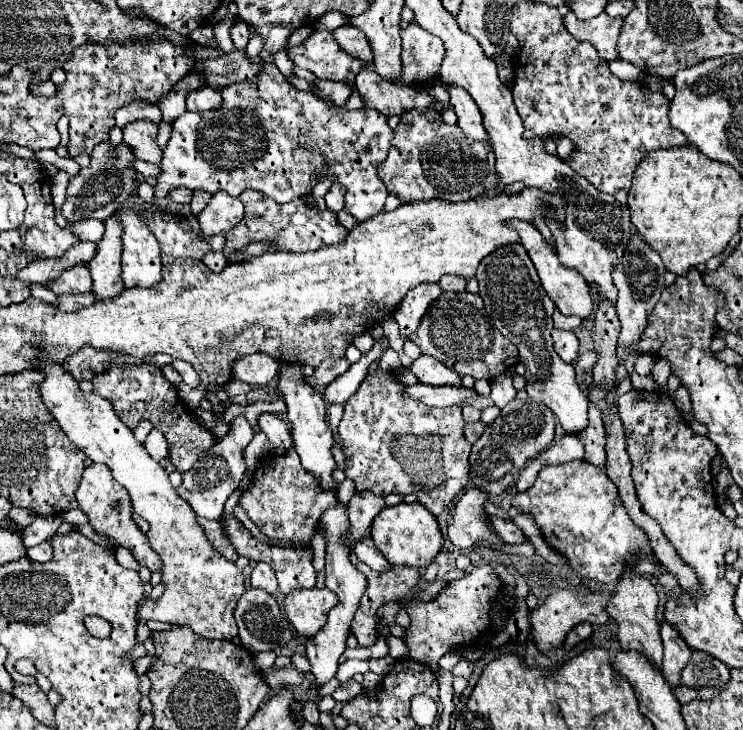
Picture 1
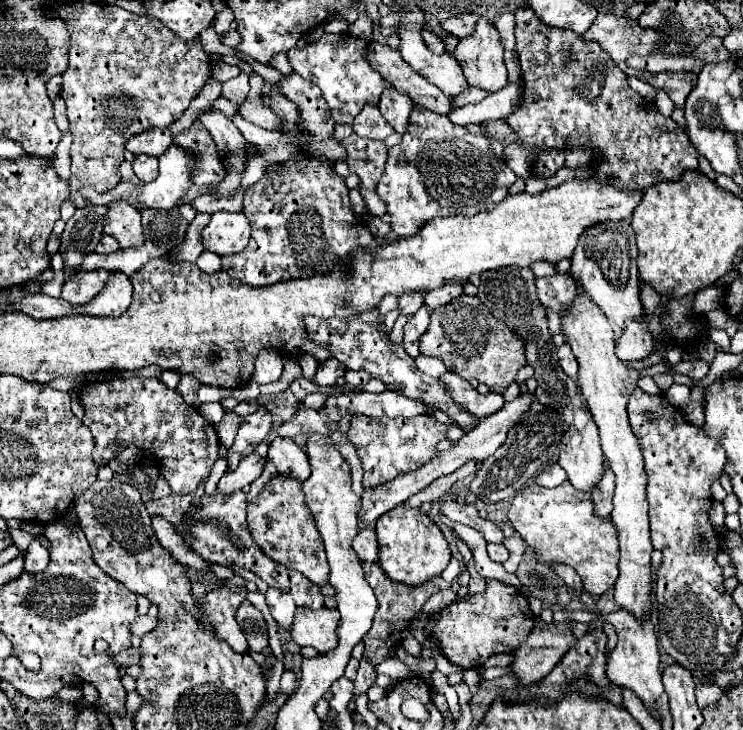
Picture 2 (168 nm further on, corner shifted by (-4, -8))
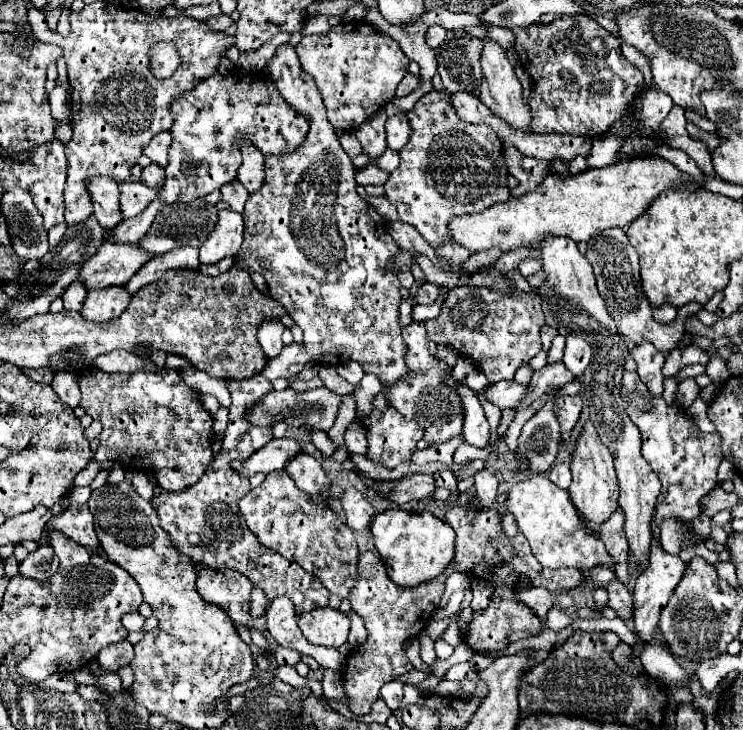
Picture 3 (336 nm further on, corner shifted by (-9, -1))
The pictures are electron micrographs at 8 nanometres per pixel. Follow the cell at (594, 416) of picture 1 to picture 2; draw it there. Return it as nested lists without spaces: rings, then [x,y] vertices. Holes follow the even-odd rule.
[[[605,464],[603,468],[603,478],[597,482],[597,486],[593,488],[593,504],[595,504],[595,512],[601,516],[601,518],[609,518],[611,514],[611,498],[613,498],[613,488],[615,488],[615,476],[613,472],[609,470],[609,466]]]

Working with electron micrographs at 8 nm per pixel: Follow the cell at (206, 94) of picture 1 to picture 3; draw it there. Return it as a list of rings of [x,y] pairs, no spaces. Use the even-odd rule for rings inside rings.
[[[250,145],[242,147],[242,157],[244,161],[238,169],[238,181],[252,195],[264,185],[264,157],[258,149],[250,149]]]

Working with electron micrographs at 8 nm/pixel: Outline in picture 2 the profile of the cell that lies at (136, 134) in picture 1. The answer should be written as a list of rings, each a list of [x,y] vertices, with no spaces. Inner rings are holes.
[[[135,156],[133,170],[135,170],[135,176],[141,182],[155,180],[157,178],[157,158],[153,158],[153,156]]]

